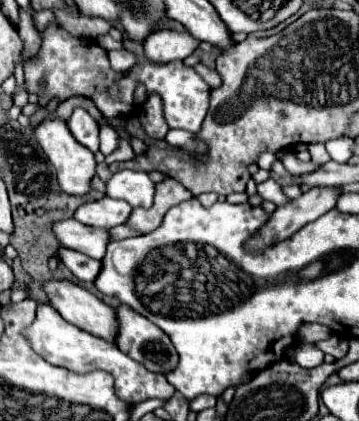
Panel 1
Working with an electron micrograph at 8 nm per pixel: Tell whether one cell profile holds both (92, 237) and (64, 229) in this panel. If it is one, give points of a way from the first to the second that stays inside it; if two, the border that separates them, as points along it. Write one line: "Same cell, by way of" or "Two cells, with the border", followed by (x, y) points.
Same cell, by way of (72, 237)

